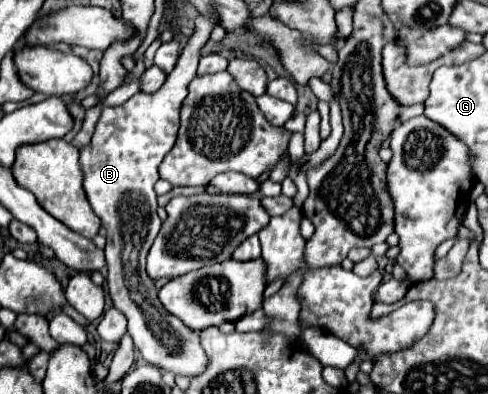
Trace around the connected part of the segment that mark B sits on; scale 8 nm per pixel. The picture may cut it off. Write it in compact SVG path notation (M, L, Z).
M198 16L196 18L196 30L194 36L188 40L188 46L182 50L180 60L176 64L176 68L168 74L168 80L164 82L164 86L152 94L144 94L138 92L134 94L128 102L114 106L114 108L104 108L100 114L100 120L96 122L96 130L94 136L90 140L90 144L80 148L80 166L84 172L84 190L88 196L88 202L92 204L94 212L100 216L102 226L108 230L106 236L106 262L108 262L108 288L110 288L110 296L114 306L128 318L128 334L134 340L134 346L138 348L138 352L142 354L142 358L164 370L164 372L172 372L174 376L186 376L186 378L194 378L198 374L202 374L208 366L208 356L202 350L200 344L200 336L198 332L186 328L176 316L170 316L160 300L158 300L158 290L154 288L152 278L146 272L146 256L148 250L154 242L154 238L160 232L160 218L156 214L156 192L154 192L154 184L160 178L158 176L158 166L164 160L164 156L172 150L174 142L176 142L176 134L178 134L178 116L180 116L180 104L188 94L188 82L194 78L196 68L198 68L198 60L200 60L200 48L208 42L210 38L210 30L216 26L218 22L210 16Z

